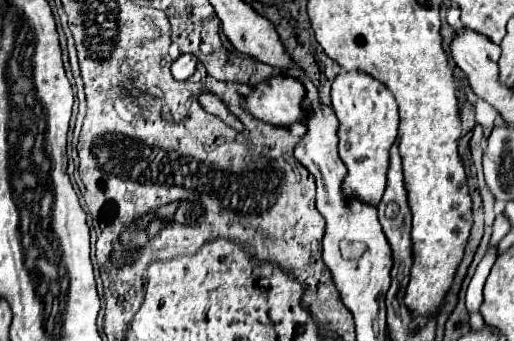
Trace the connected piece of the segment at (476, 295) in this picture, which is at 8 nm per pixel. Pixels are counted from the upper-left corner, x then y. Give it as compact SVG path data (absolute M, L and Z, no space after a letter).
M493 249L489 255L485 255L483 261L477 265L477 271L467 289L467 311L469 313L479 313L479 307L483 303L483 285L485 285L485 279L489 275L489 269L493 267L495 259L497 259L497 249Z

